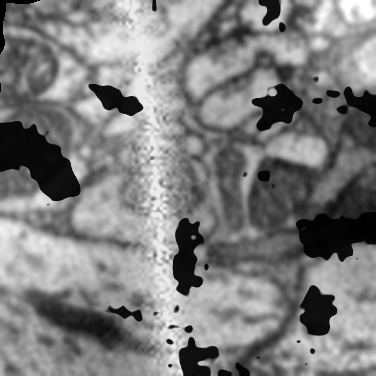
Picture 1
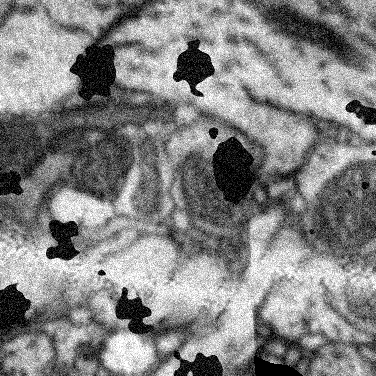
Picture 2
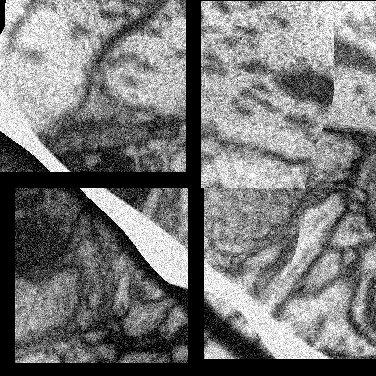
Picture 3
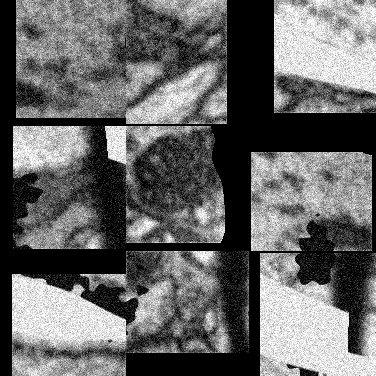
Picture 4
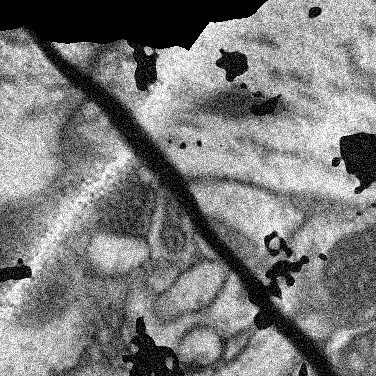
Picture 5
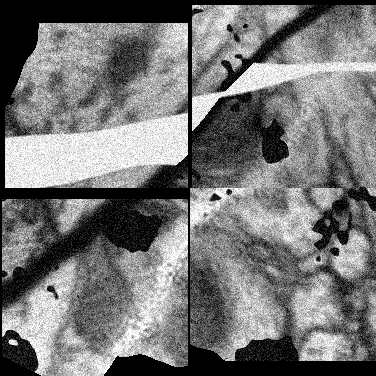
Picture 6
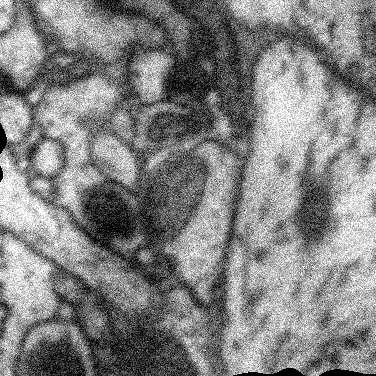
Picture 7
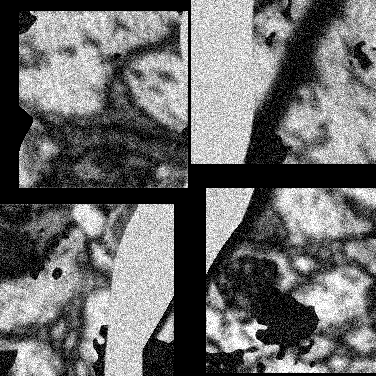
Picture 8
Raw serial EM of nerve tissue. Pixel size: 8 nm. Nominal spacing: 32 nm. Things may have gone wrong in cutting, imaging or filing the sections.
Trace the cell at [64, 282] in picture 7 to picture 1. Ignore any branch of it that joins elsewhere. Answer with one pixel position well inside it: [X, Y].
[109, 78]

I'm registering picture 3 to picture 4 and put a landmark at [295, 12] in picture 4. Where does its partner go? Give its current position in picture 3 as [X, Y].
[346, 103]

